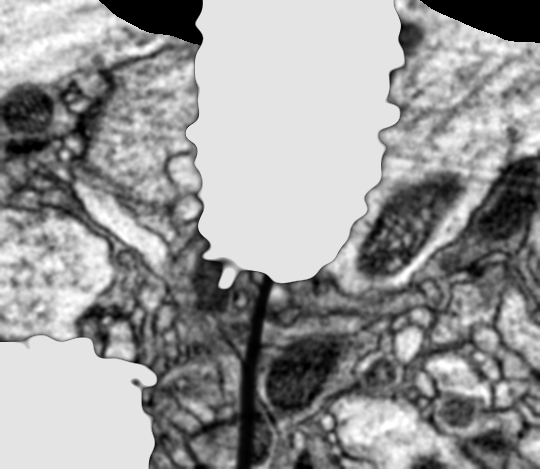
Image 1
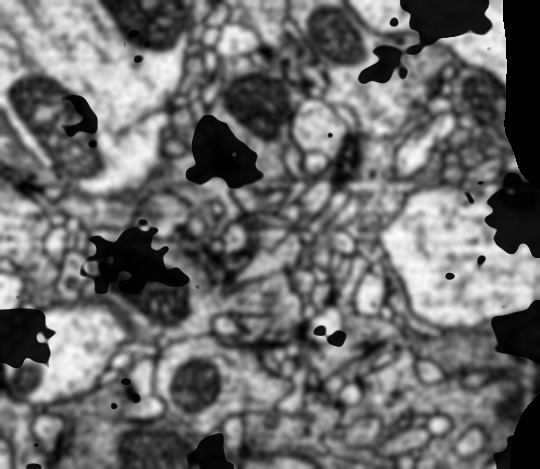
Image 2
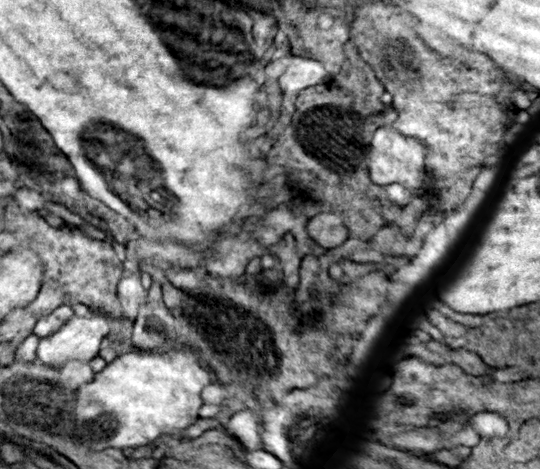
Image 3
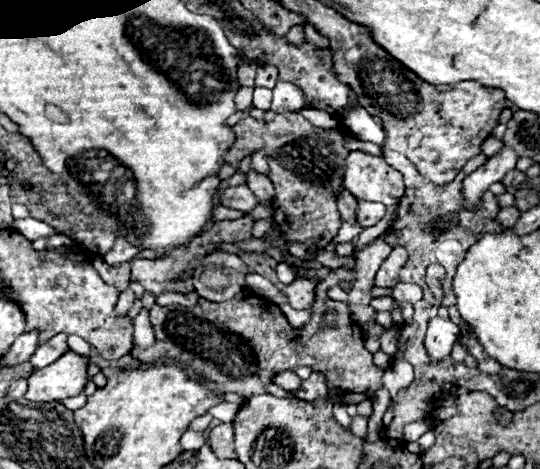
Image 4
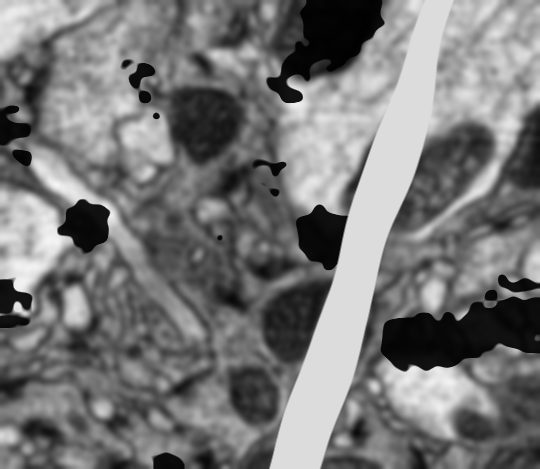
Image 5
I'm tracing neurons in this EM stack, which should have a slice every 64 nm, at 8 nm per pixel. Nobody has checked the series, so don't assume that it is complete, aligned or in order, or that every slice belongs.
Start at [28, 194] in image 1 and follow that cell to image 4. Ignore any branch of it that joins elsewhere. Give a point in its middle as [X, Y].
[506, 217]

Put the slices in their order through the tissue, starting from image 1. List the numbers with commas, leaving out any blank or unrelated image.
1, 5, 3, 2, 4

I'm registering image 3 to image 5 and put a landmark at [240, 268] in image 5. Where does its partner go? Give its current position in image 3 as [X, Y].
[291, 286]

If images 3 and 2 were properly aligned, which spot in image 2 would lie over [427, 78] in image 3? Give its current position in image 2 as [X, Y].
[358, 48]

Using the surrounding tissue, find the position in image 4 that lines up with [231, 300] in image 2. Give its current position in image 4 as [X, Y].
[301, 357]

